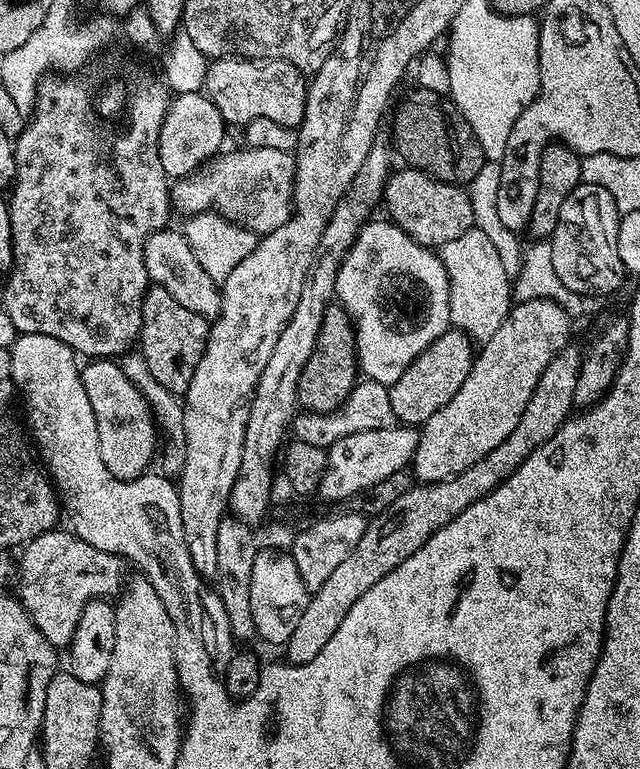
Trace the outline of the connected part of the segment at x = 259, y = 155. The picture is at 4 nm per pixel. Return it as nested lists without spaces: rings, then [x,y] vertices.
[[[249,147],[248,152],[221,151],[189,176],[179,177],[171,185],[173,209],[177,213],[195,214],[213,210],[263,234],[278,230],[292,216],[292,187],[296,177],[296,158],[292,152]]]

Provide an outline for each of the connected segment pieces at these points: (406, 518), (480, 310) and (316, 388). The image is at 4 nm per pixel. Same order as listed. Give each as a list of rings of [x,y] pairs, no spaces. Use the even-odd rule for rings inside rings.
[[[575,346],[564,348],[556,355],[550,366],[546,366],[542,378],[538,378],[538,386],[518,426],[514,426],[514,434],[510,434],[510,438],[506,438],[498,450],[490,450],[482,462],[470,466],[470,470],[454,478],[433,484],[417,483],[406,490],[406,494],[402,494],[402,498],[398,498],[398,502],[394,502],[394,506],[390,506],[381,516],[369,519],[366,534],[362,534],[358,546],[354,546],[349,556],[331,572],[330,578],[326,578],[326,582],[322,582],[322,586],[311,593],[306,612],[287,642],[287,663],[301,664],[315,658],[322,646],[334,638],[334,630],[338,630],[342,618],[350,614],[350,606],[354,606],[354,602],[358,602],[358,598],[362,598],[362,594],[366,594],[374,582],[406,562],[414,550],[418,550],[442,526],[458,518],[466,506],[481,500],[486,493],[497,488],[510,473],[518,470],[520,463],[537,446],[549,440],[564,425],[574,408],[574,386],[578,386],[581,359],[581,349],[578,350]]]
[[[474,226],[453,241],[444,243],[438,255],[450,282],[451,325],[467,333],[477,343],[488,341],[505,321],[514,302],[512,278],[506,274],[498,250],[490,238]]]
[[[329,304],[318,330],[318,340],[306,366],[302,366],[302,378],[298,378],[298,404],[309,412],[335,412],[358,383],[356,359],[356,330],[354,321],[343,304]]]

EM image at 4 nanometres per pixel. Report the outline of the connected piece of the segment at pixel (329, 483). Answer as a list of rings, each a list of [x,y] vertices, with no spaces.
[[[393,426],[382,430],[362,430],[334,442],[326,449],[328,464],[321,475],[318,496],[324,500],[351,501],[382,482],[382,478],[405,471],[412,463],[419,437],[415,427]]]

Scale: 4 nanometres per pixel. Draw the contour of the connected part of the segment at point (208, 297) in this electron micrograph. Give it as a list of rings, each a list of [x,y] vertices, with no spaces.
[[[166,227],[161,232],[149,236],[144,243],[144,261],[149,281],[157,288],[165,288],[170,298],[178,302],[178,306],[186,306],[186,310],[194,310],[194,314],[214,318],[220,313],[220,288],[217,281],[212,280],[206,270],[202,270],[183,231],[172,231],[171,227]]]

